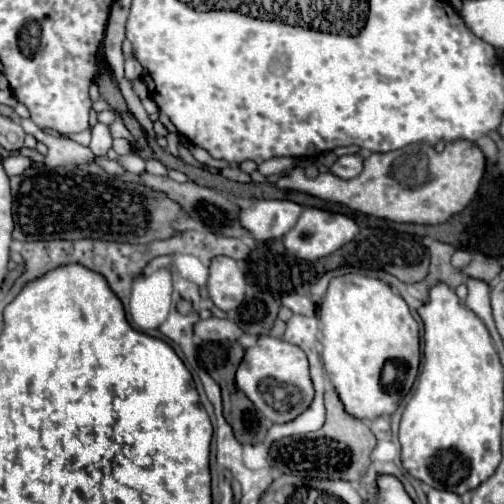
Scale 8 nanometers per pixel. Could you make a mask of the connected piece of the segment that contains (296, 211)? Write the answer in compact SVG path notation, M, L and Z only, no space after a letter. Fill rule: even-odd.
M257 200L255 210L241 210L241 224L245 224L257 240L281 238L289 228L293 228L301 212L303 208L291 200Z

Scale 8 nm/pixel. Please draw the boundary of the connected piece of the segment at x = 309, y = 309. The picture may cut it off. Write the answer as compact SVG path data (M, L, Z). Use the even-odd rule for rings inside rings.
M291 294L283 298L283 306L291 308L295 314L307 314L307 316L315 316L317 314L317 304L313 302L311 296L299 296L299 294Z

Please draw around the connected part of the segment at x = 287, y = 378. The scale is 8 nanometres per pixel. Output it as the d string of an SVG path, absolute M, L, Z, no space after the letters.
M259 336L255 346L245 350L245 356L235 374L235 384L255 404L255 408L275 424L293 420L313 400L313 384L309 380L305 352L295 344L273 336Z

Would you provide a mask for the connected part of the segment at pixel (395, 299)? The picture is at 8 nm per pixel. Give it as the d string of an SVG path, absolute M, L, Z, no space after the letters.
M349 274L343 278L331 280L329 290L321 302L319 316L323 324L321 358L343 402L345 412L359 420L375 420L379 416L391 416L401 404L401 400L407 396L407 392L411 390L417 378L417 366L421 358L419 326L411 316L405 300L399 294L393 294L391 288L377 278Z

